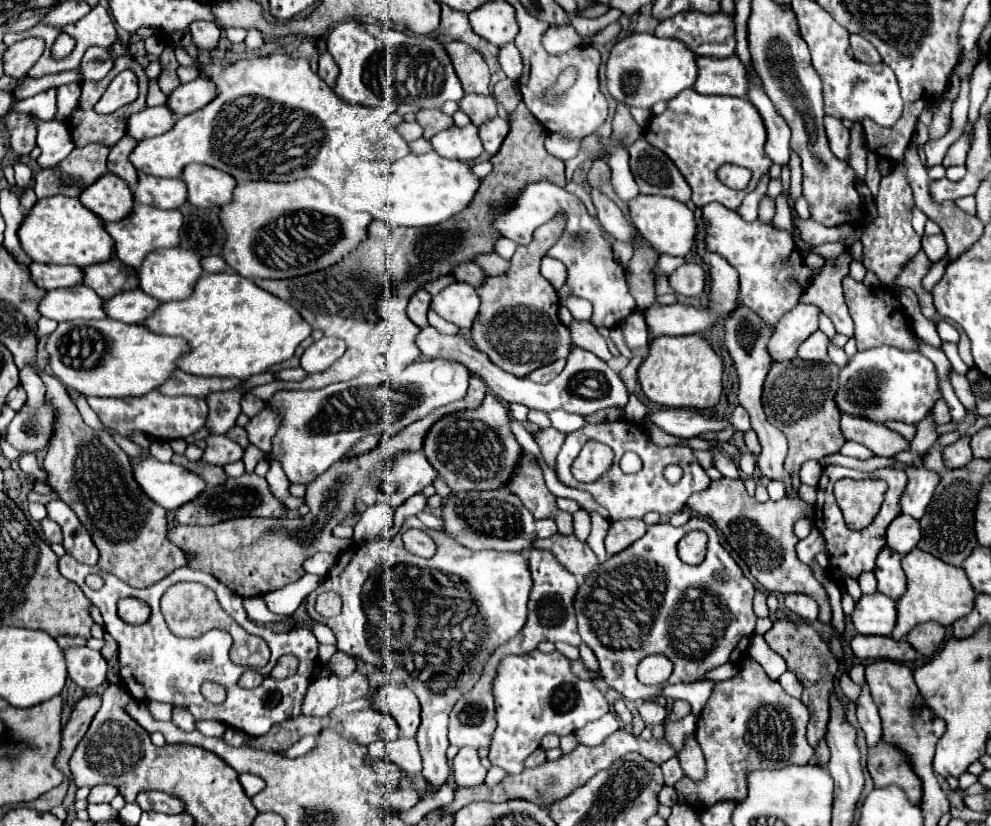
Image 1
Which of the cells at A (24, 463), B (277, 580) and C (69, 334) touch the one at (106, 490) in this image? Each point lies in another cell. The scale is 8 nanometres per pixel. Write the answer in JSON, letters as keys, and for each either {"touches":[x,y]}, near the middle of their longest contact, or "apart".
{"A":{"touches":[45,474]},"B":{"touches":[176,546]},"C":{"touches":[59,380]}}

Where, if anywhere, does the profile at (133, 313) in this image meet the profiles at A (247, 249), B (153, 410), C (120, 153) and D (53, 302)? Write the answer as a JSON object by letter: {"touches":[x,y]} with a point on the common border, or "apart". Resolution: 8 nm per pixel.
{"A":"apart","B":"apart","C":"apart","D":{"touches":[103,309]}}

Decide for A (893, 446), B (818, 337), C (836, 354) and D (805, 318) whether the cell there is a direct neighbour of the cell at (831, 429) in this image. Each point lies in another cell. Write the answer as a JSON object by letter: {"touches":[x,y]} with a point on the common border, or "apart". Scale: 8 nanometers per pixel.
{"A":{"touches":[840,428]},"B":{"touches":[811,360]},"C":{"touches":[834,363]},"D":{"touches":[785,361]}}

